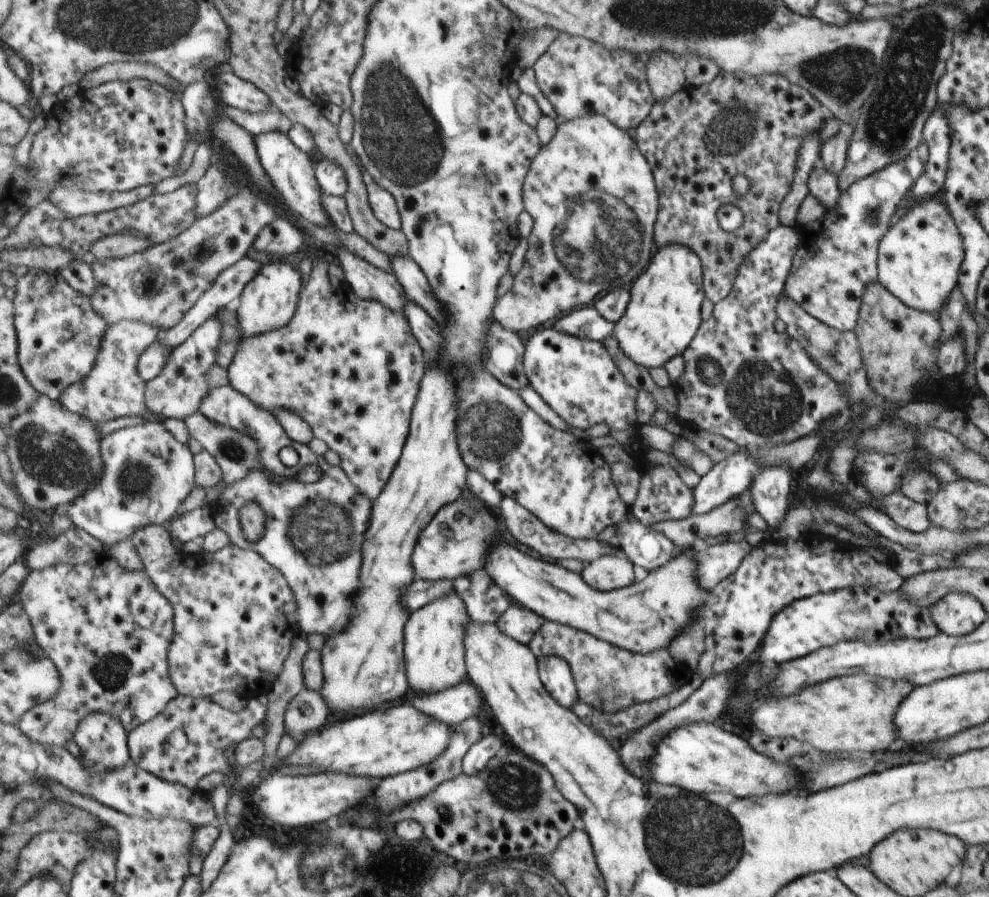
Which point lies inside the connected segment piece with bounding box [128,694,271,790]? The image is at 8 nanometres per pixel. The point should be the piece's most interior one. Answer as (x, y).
(190, 739)

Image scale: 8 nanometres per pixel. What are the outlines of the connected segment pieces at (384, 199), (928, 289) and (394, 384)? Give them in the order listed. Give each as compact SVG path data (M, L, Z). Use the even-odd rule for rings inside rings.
M365 172L364 181L368 188L369 200L375 216L386 226L402 230L402 214L399 212L398 202L394 194L383 188L371 173Z
M939 196L911 202L897 222L894 222L882 236L882 240L878 242L876 281L908 307L937 316L941 313L942 306L946 305L951 290L957 286L957 277L964 254L961 235L955 228L955 223L947 214L947 208L939 200L935 200L935 197Z
M317 253L319 260L317 260L311 278L309 278L309 284L303 286L302 294L299 296L298 310L295 312L295 317L291 320L290 325L281 328L281 330L273 330L273 332L251 336L251 338L242 338L234 362L228 369L230 384L239 394L247 396L259 408L265 408L265 410L271 412L275 412L278 408L281 408L281 410L285 408L285 410L295 412L299 418L303 418L311 426L311 430L314 431L314 437L321 438L329 446L329 450L338 454L341 460L340 465L343 470L347 471L354 485L362 491L363 495L374 501L386 488L386 484L393 476L394 470L398 468L399 461L402 458L407 439L410 437L411 419L418 401L421 381L426 375L429 362L419 339L415 336L411 323L403 313L395 312L383 303L359 298L359 295L355 294L349 284L341 284L339 288L333 286L329 280L328 260L330 257L332 256L329 253Z

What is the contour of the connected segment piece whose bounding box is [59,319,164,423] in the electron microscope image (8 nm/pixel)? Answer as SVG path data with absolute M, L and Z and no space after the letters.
M124 320L107 328L107 334L101 342L101 350L97 356L95 368L83 378L63 392L59 402L67 410L95 423L115 420L123 416L140 416L147 423L159 421L160 417L149 410L146 402L146 382L138 374L138 358L158 339L164 331L159 326L140 321Z

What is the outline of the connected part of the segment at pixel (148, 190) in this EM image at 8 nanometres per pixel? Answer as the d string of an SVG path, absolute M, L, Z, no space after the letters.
M151 184L129 192L111 193L58 186L50 193L48 199L53 202L53 206L59 206L59 210L69 218L81 218L136 204L153 196L154 187L155 184Z

